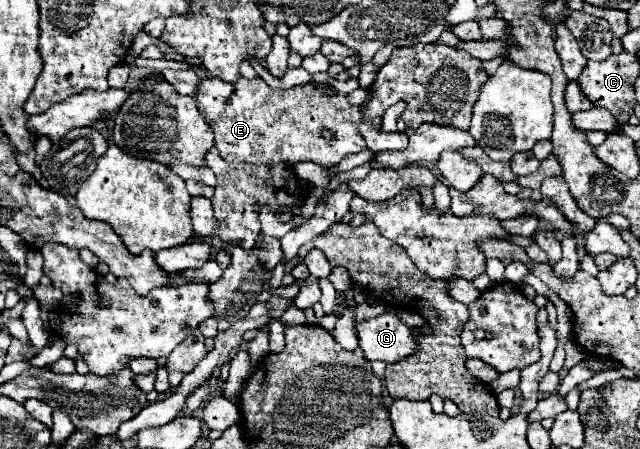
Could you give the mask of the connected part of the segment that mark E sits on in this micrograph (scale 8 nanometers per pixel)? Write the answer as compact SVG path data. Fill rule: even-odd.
M240 75L236 83L210 77L200 81L196 105L214 131L214 147L226 161L256 165L312 161L322 167L334 167L344 155L366 147L356 129L356 123L362 119L360 107L350 105L346 95L320 83L272 89L262 77L246 79ZM322 129L334 133L334 143L322 139Z

